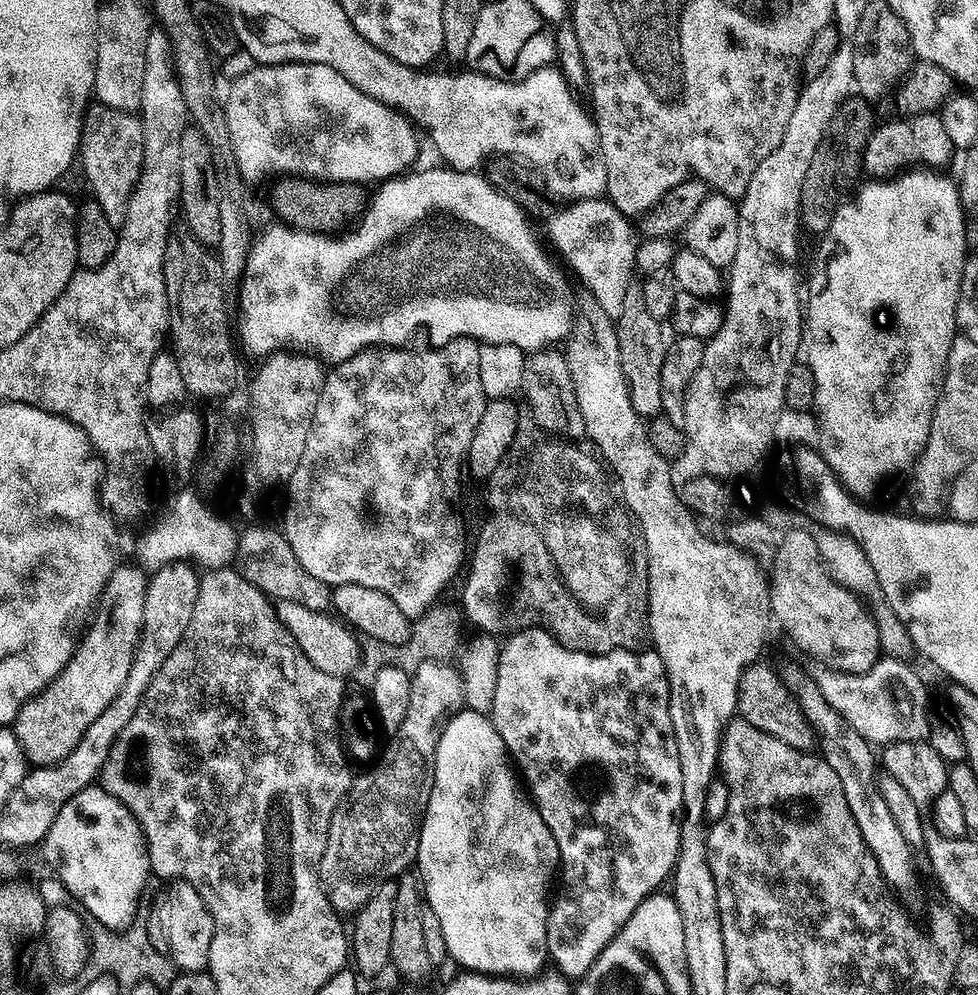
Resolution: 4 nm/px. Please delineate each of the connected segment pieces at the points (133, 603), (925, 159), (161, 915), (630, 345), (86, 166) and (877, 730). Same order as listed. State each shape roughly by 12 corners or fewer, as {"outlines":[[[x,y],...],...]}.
{"outlines":[[[121,563],[68,665],[18,710],[32,766],[57,764],[118,698],[148,576]],[[939,115],[892,120],[866,142],[863,171],[888,178],[954,155]],[[175,881],[145,919],[151,944],[179,971],[208,967],[214,918]],[[640,284],[615,317],[622,374],[641,418],[662,413],[661,321]],[[89,103],[78,168],[124,222],[144,161],[139,115]],[[900,658],[822,680],[872,746],[928,738],[924,684]]]}

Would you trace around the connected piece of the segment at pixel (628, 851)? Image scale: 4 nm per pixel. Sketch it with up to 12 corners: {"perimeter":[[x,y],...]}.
{"perimeter":[[525,626],[490,719],[558,842],[551,963],[587,974],[676,867],[655,650]]}

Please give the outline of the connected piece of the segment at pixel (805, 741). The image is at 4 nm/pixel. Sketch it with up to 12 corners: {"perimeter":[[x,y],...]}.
{"perimeter":[[765,662],[738,682],[739,719],[800,751],[814,733]]}

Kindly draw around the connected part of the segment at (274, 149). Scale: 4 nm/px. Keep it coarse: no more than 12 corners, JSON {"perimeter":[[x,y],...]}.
{"perimeter":[[262,64],[222,100],[243,180],[371,184],[417,129],[321,64]]}

